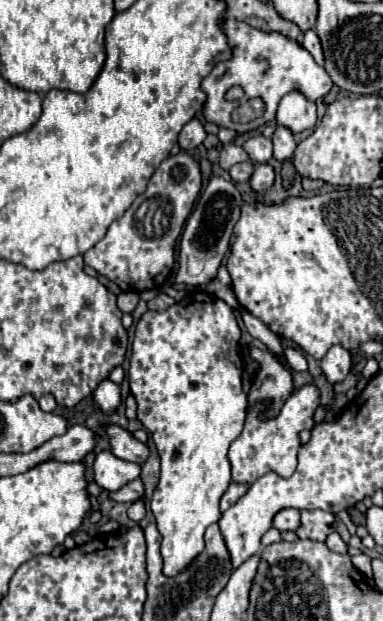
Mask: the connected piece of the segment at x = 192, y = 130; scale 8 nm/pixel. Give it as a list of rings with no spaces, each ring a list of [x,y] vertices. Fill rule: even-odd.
[[[191,119],[189,123],[183,125],[183,129],[181,129],[181,133],[179,133],[179,147],[181,147],[183,151],[191,151],[191,149],[199,147],[205,137],[207,137],[207,133],[205,133],[201,121]]]

